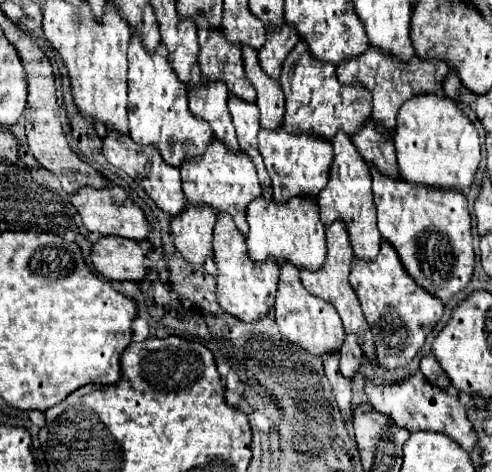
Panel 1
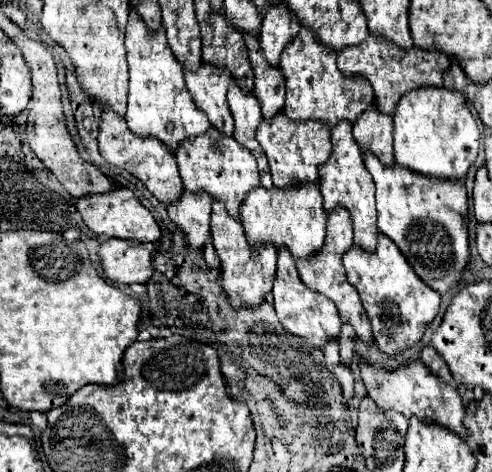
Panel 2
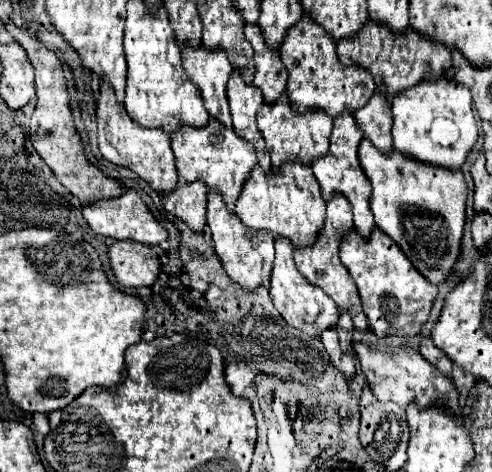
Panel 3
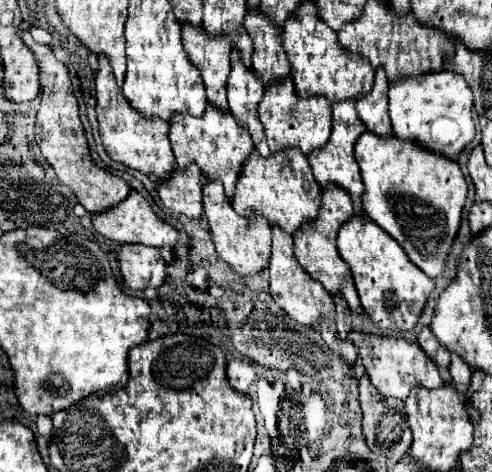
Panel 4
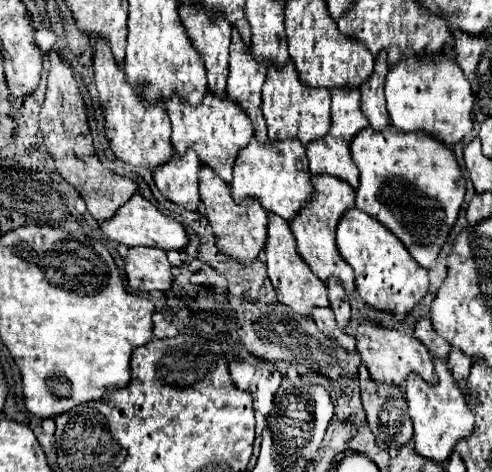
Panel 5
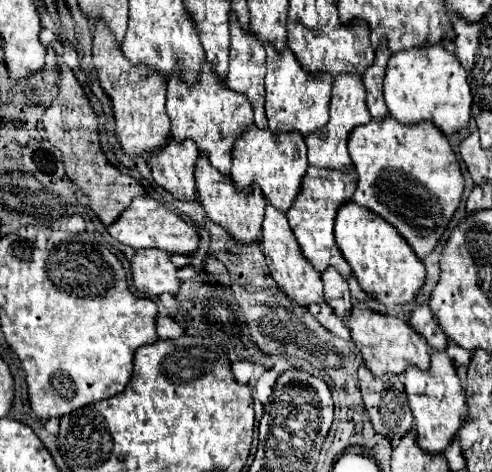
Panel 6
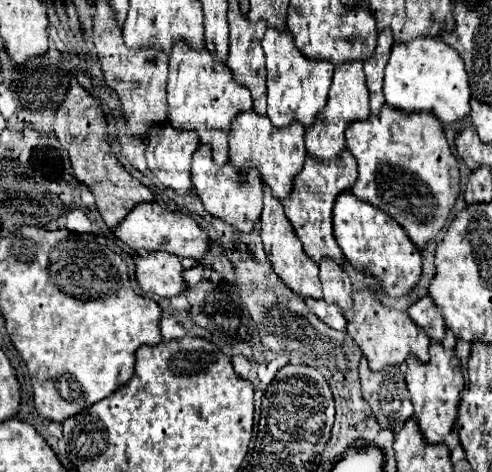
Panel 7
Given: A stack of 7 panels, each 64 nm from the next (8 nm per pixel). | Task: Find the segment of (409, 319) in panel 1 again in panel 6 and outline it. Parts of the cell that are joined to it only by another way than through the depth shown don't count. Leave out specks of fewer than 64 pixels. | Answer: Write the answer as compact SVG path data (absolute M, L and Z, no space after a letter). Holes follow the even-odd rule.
M350 200L350 204L344 204L344 208L340 208L336 214L334 236L340 252L344 254L354 276L366 292L374 294L374 298L386 306L414 300L424 282L426 270L422 260L416 260L416 256L412 256L412 250L408 244L404 244L404 236L400 236L392 224Z

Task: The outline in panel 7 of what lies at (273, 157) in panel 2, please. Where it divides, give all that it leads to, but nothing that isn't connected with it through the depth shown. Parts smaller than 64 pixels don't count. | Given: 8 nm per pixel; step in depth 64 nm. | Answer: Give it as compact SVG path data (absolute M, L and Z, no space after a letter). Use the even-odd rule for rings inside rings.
M288 26L280 32L276 32L276 28L268 28L262 46L268 66L268 116L272 124L276 128L282 128L288 126L292 120L298 120L304 126L310 126L316 114L326 104L334 64L330 60L308 60L308 56L304 56L296 48Z

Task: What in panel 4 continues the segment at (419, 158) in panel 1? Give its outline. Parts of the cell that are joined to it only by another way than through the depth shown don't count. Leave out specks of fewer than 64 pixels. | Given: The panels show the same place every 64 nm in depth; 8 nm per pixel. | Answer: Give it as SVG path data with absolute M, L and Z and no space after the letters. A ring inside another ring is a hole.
M444 70L428 72L428 76L406 76L392 80L388 88L390 98L390 118L392 132L398 138L414 140L424 148L440 152L452 160L458 158L458 152L474 140L476 128L472 120L472 90L464 76Z

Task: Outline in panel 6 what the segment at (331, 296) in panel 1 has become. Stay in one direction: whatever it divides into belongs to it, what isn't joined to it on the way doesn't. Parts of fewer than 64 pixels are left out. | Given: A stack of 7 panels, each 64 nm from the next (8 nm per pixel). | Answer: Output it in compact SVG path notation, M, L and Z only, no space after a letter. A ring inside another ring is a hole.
M310 164L304 174L296 202L292 202L292 208L286 212L290 228L294 230L294 236L302 248L302 254L312 262L312 266L318 272L324 272L328 266L338 268L338 272L344 278L348 278L352 272L348 262L344 260L340 248L334 242L334 218L336 218L336 210L340 208L340 204L344 204L352 198L354 188L356 188L354 166L344 168L344 172L332 172L332 170L316 168Z

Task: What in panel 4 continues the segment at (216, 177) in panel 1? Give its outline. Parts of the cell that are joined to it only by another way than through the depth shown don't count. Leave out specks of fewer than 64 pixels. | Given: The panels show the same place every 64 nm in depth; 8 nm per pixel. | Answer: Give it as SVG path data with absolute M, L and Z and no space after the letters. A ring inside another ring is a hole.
M206 104L204 116L196 118L188 114L178 114L176 118L172 118L170 142L172 142L178 168L184 168L194 160L208 178L222 180L224 192L228 198L232 198L234 194L234 184L242 162L248 158L248 154L254 148L248 130L240 126L238 120L234 120L232 112L230 110L220 112L220 108L212 108L212 104ZM178 156L188 156L188 158L178 158Z

